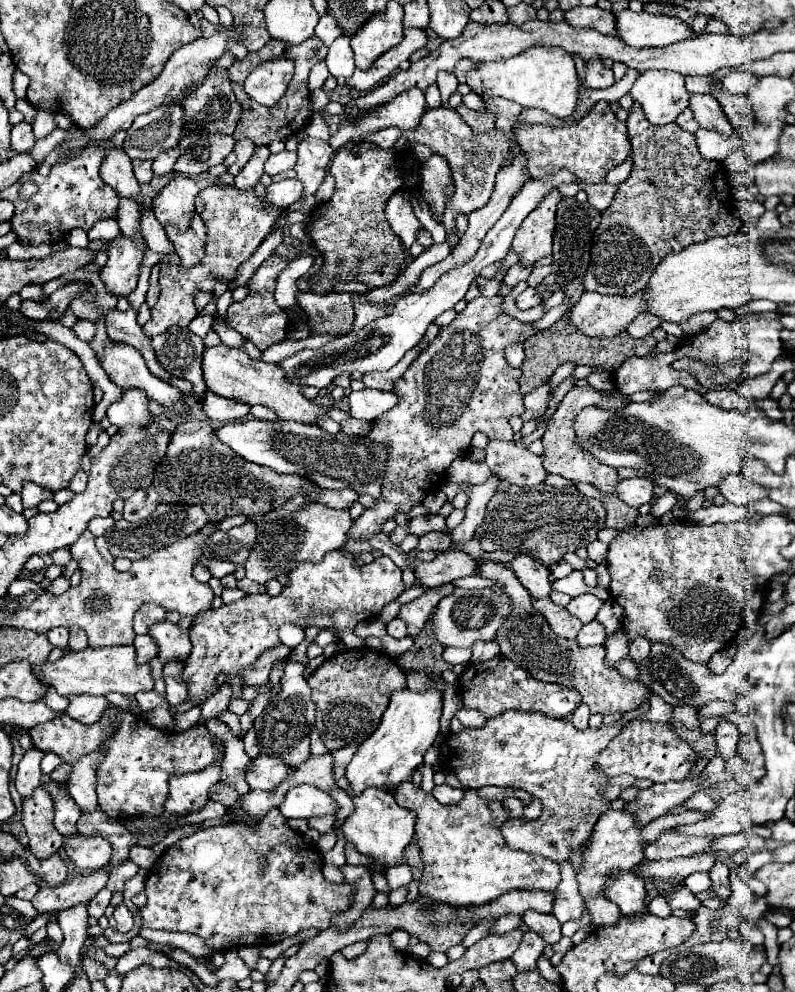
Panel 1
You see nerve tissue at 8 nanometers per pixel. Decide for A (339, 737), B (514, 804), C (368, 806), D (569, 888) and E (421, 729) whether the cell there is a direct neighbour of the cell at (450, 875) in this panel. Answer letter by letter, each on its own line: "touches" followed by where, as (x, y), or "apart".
A: apart
B: touches (505, 810)
C: touches (406, 808)
D: touches (560, 878)
E: touches (400, 784)

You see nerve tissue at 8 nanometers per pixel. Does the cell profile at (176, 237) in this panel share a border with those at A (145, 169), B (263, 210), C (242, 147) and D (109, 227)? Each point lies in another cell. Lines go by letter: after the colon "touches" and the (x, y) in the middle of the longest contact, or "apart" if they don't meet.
A: apart
B: touches (203, 247)
C: apart
D: apart

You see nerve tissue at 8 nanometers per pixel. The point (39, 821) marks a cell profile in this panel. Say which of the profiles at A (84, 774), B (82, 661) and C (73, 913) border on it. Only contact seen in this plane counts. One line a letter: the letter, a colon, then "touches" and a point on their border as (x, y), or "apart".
A: apart
B: apart
C: apart

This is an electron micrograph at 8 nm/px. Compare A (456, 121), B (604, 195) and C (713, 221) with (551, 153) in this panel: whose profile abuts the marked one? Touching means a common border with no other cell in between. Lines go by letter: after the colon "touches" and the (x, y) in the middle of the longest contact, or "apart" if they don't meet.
A: touches (515, 135)
B: touches (591, 183)
C: touches (628, 137)

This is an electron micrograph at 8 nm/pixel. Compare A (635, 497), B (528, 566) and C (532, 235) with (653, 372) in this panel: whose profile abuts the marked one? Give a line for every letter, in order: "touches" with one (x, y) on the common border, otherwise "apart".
A: apart
B: apart
C: apart

